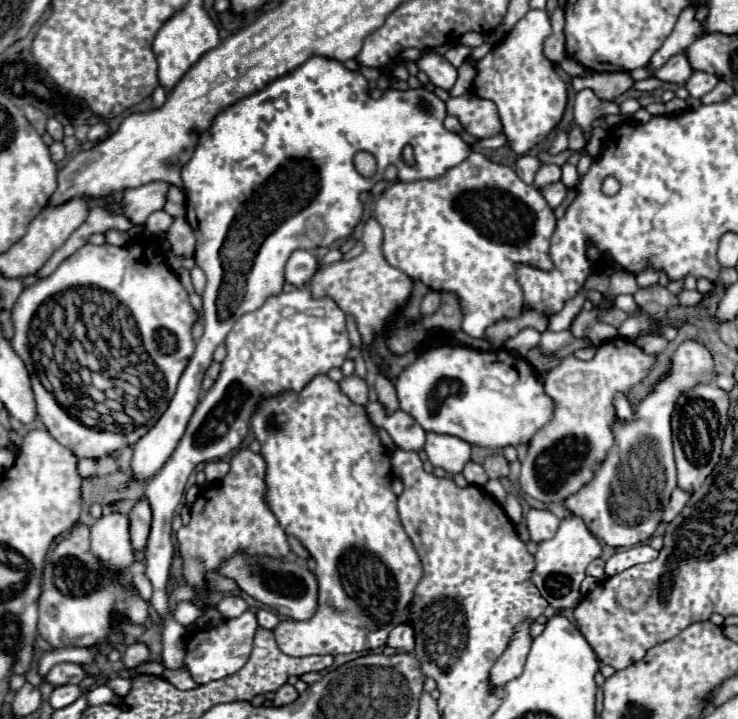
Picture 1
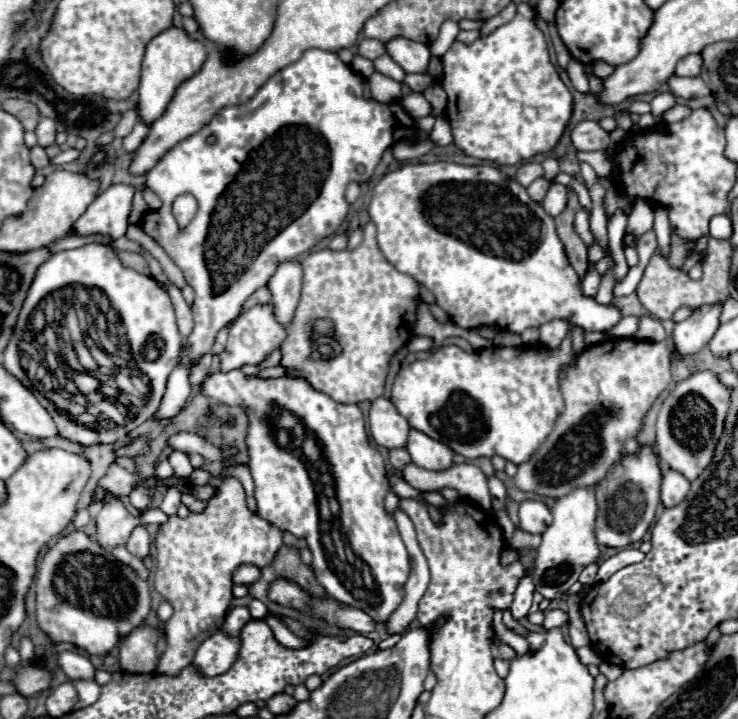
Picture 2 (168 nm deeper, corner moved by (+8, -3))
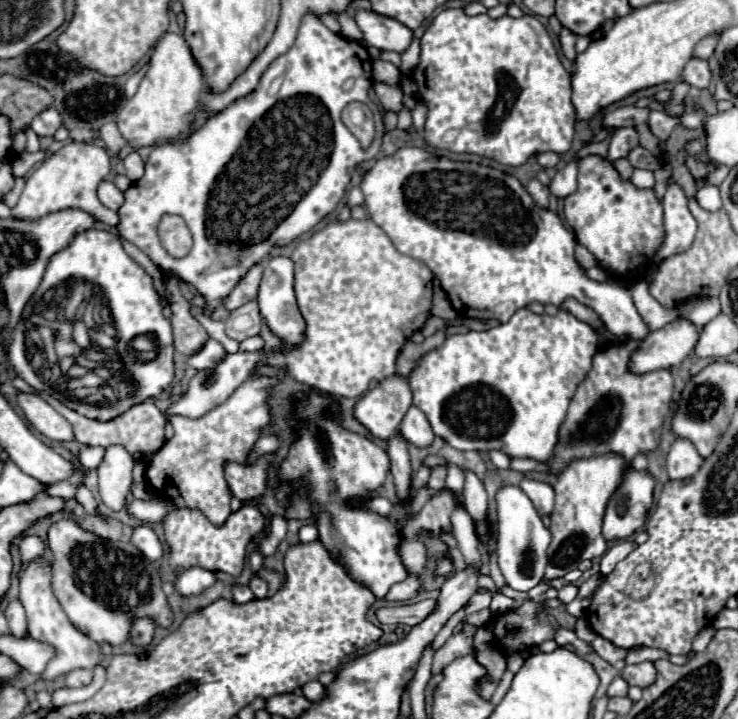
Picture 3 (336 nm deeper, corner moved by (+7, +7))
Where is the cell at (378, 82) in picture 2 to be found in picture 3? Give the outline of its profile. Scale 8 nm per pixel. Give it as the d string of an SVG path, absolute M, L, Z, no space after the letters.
M374 60L374 80L388 84L388 86L400 86L400 70L392 62Z

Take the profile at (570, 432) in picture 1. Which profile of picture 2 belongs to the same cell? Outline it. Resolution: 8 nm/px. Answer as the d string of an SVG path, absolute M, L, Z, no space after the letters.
M609 338L581 352L575 366L565 368L561 374L561 392L565 398L565 412L557 418L553 432L547 436L543 446L519 466L515 484L519 490L535 492L539 496L561 498L575 488L599 484L609 468L623 456L625 440L635 438L643 426L643 418L657 396L671 382L671 354L667 342L649 342L633 338Z

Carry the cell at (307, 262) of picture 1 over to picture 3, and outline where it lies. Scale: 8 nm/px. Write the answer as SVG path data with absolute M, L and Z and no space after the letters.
M272 256L264 264L264 276L262 284L258 290L258 306L262 312L262 318L268 322L270 330L286 344L286 346L296 346L302 342L302 330L306 328L302 322L302 314L296 304L294 296L294 262L286 256Z

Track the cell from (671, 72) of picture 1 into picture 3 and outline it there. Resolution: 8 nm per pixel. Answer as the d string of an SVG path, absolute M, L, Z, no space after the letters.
M706 36L706 38L702 38L702 40L696 44L692 56L694 56L694 58L700 58L700 60L708 60L710 54L714 52L716 42L718 42L718 36Z

